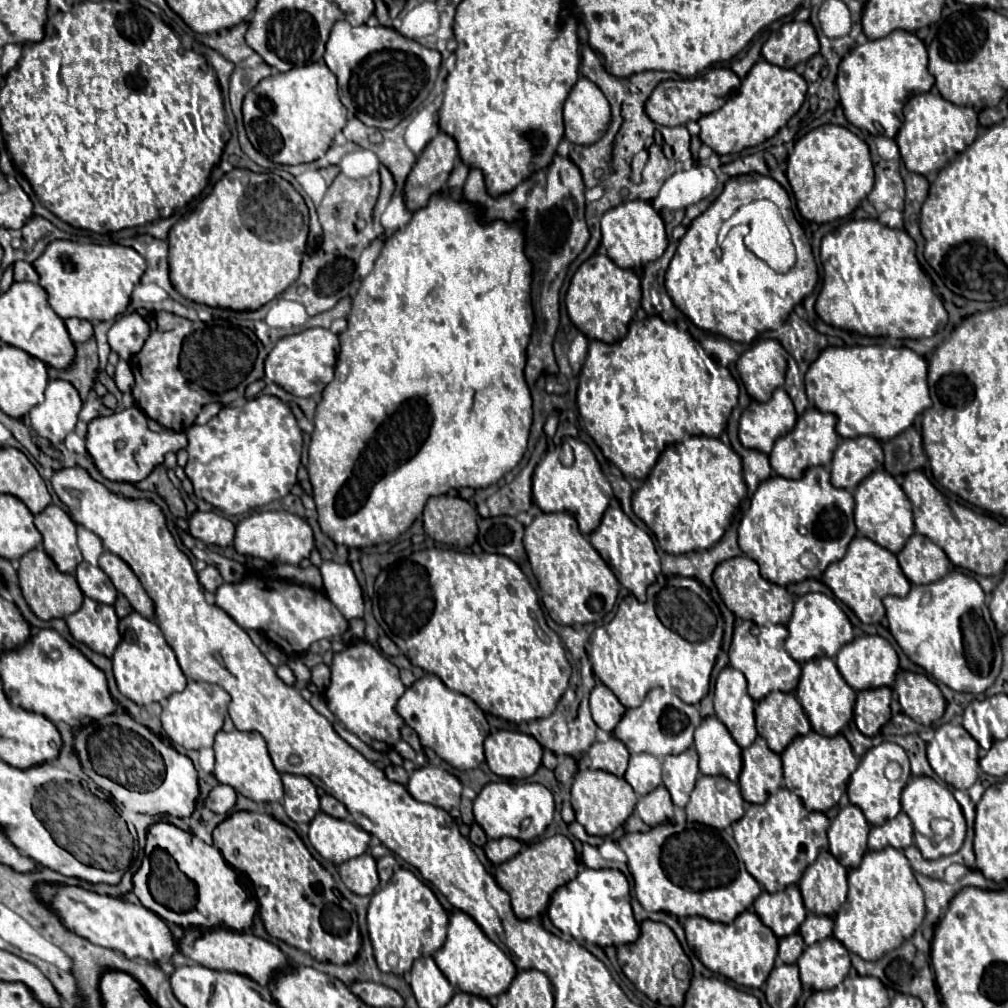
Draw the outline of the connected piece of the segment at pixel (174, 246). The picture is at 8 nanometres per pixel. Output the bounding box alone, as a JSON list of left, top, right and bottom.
[169,168,309,310]

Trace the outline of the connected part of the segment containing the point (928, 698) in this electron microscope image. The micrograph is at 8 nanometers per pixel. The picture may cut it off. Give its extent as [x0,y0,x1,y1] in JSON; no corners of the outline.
[893,670,945,726]

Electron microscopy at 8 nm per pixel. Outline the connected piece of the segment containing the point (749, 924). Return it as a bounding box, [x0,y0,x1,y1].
[683,910,777,988]

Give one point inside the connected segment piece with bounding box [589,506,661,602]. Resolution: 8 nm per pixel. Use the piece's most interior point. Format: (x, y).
(629, 551)

